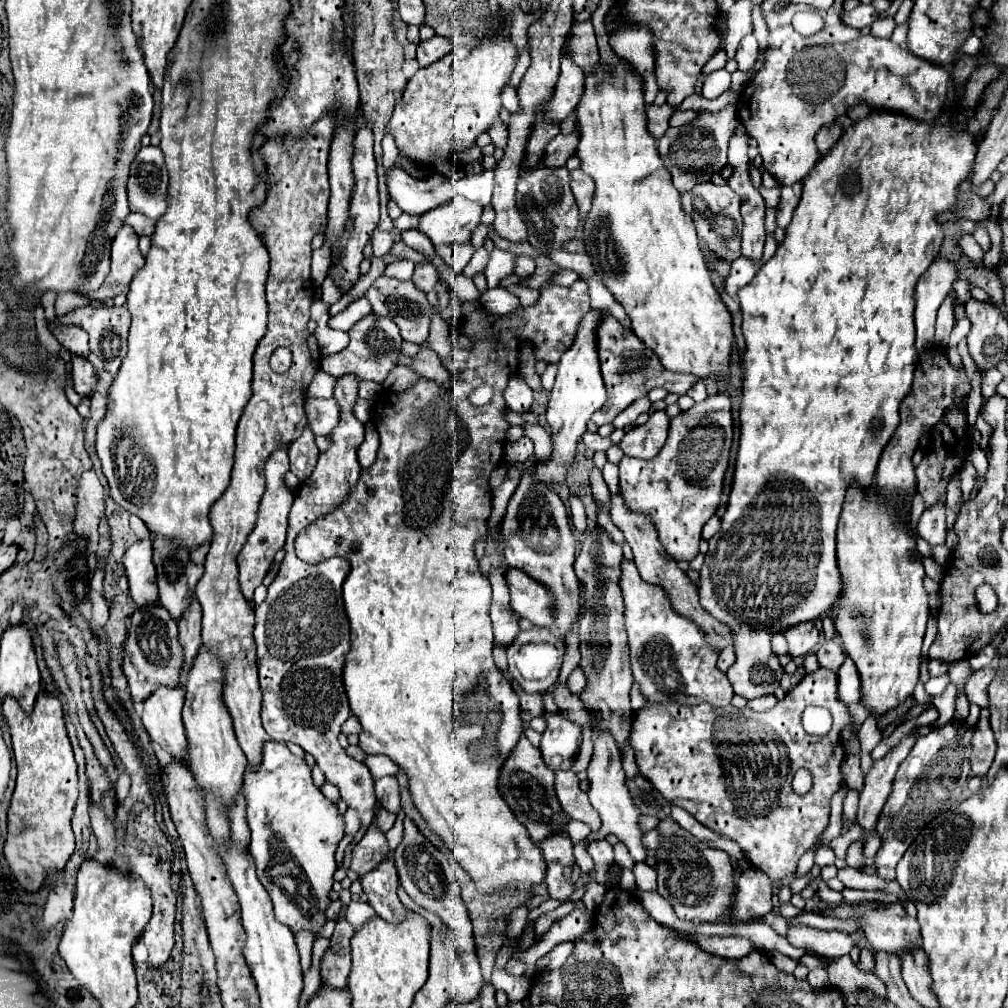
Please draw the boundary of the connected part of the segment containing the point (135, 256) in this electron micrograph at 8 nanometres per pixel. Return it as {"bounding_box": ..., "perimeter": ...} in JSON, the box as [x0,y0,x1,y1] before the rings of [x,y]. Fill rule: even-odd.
{"bounding_box":[87,225,145,301],"perimeter":[[[123,225],[117,231],[111,243],[111,271],[97,291],[87,293],[87,299],[105,301],[127,291],[131,279],[145,263],[145,257],[139,255],[137,239],[139,235],[129,225]]]}

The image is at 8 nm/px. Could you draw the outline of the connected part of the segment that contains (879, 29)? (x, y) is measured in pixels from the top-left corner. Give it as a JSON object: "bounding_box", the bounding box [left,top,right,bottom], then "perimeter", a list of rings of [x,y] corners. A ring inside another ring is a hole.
{"bounding_box":[871,16,896,39],"perimeter":[[[886,16],[875,21],[871,26],[871,34],[882,39],[890,39],[896,27],[894,17]]]}

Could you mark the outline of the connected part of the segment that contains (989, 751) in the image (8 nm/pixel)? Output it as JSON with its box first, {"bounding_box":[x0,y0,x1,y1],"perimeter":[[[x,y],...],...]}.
{"bounding_box":[971,709,995,777],"perimeter":[[[981,709],[979,721],[975,725],[975,733],[971,739],[971,771],[977,777],[985,777],[995,757],[995,739],[989,725],[989,709]]]}

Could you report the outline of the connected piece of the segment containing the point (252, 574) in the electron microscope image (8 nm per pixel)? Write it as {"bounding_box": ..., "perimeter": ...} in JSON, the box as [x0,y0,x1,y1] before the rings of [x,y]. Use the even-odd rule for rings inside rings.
{"bounding_box":[237,447,295,601],"perimeter":[[[281,447],[275,455],[271,455],[271,459],[265,465],[267,489],[265,489],[265,495],[263,495],[261,505],[259,505],[257,525],[255,525],[255,531],[251,533],[249,541],[245,543],[245,547],[241,549],[241,553],[237,557],[237,563],[239,563],[239,585],[241,585],[241,593],[245,595],[247,601],[253,599],[253,591],[263,583],[263,577],[269,571],[275,553],[279,549],[283,549],[283,545],[285,545],[287,515],[289,515],[289,509],[293,505],[293,499],[295,499],[295,493],[285,485],[285,473],[287,471],[289,471],[289,457],[287,457],[287,449]]]}

